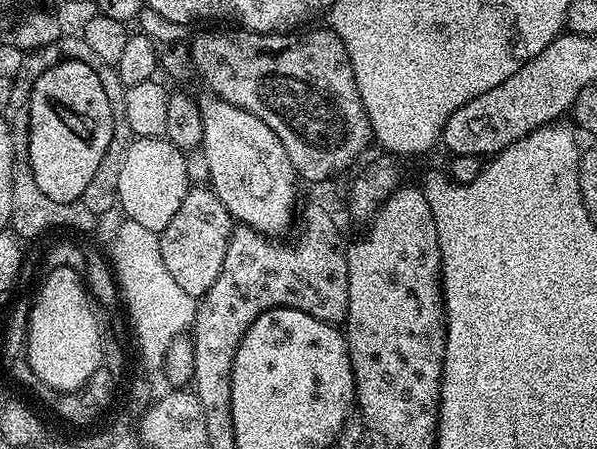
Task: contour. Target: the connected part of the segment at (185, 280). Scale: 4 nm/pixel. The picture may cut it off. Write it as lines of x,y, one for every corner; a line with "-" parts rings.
197,184
183,196
179,212
171,216
171,224
159,231
164,267
171,272
175,283
191,297
199,300
215,284
219,268
223,268
223,255
227,252
227,240
235,223
219,196
205,184

